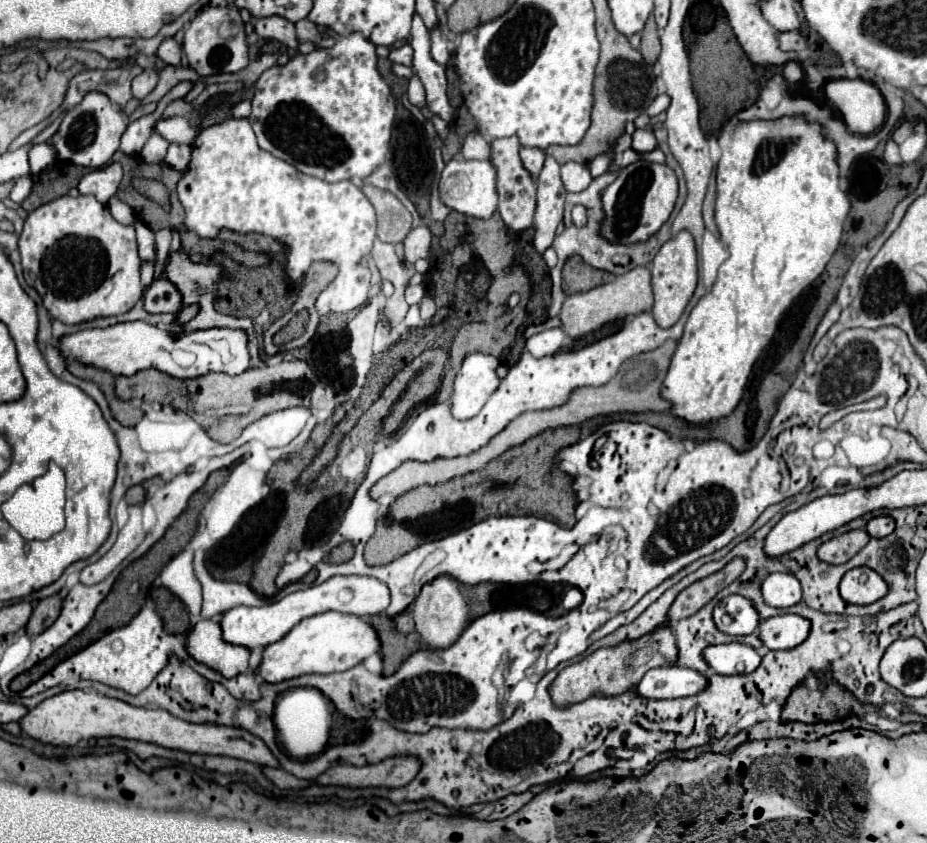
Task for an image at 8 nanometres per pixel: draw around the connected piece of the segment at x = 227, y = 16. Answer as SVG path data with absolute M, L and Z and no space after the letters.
M202 8L196 18L190 22L190 26L184 32L182 50L190 62L190 68L194 68L200 76L210 74L222 74L222 72L238 72L248 62L246 52L246 34L244 34L244 22L236 8Z

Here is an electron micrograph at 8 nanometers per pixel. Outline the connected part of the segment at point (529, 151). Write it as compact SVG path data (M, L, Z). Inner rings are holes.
M522 148L520 150L520 158L522 158L522 164L524 168L536 178L538 172L542 170L542 164L544 164L544 152L538 150L538 148Z

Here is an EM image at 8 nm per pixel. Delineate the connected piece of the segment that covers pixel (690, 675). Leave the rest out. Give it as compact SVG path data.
M684 666L652 668L638 684L638 692L644 698L682 698L700 694L708 684L706 676Z

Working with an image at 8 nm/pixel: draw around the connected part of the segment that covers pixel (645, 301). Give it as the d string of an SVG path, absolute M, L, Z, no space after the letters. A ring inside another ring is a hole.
M638 266L638 268L618 276L616 280L612 280L604 286L568 296L566 302L562 304L562 310L560 310L562 330L570 338L584 336L588 332L598 330L602 324L616 320L616 318L648 312L652 308L652 304L654 304L654 296L652 296L652 286L650 286L650 270L644 266Z

